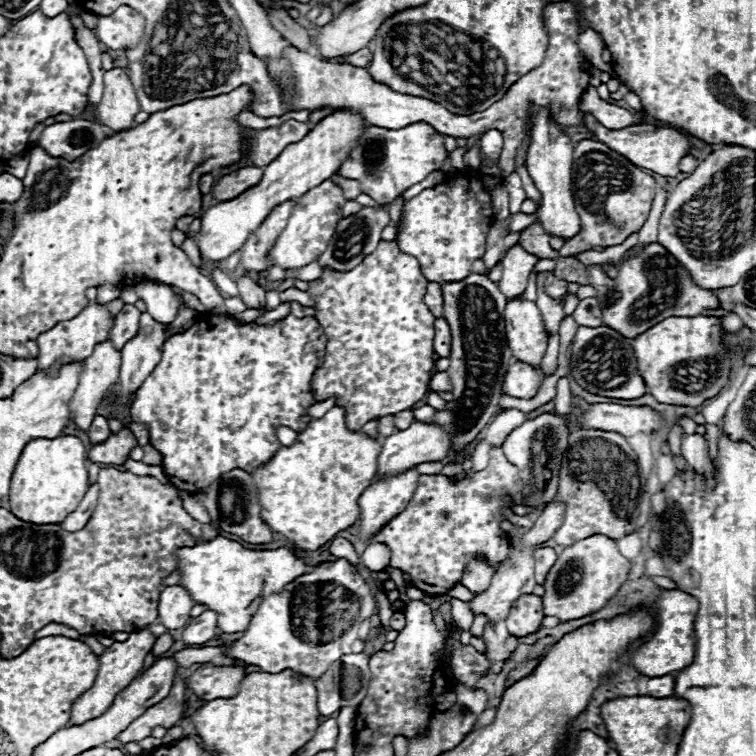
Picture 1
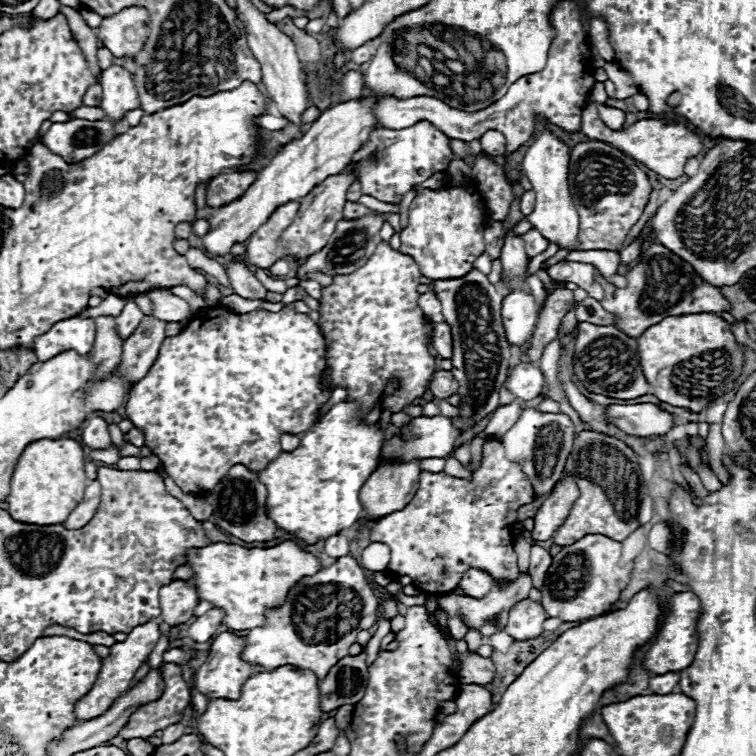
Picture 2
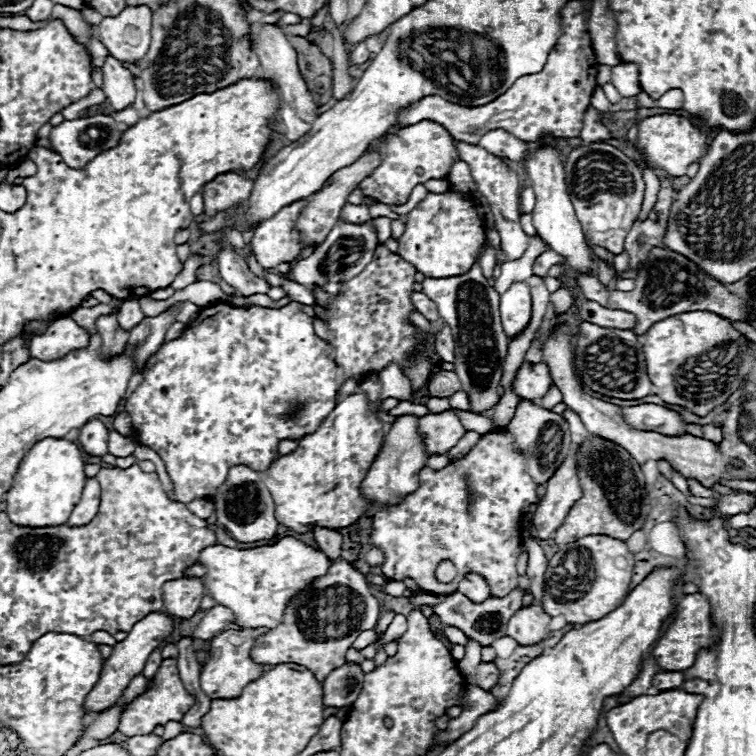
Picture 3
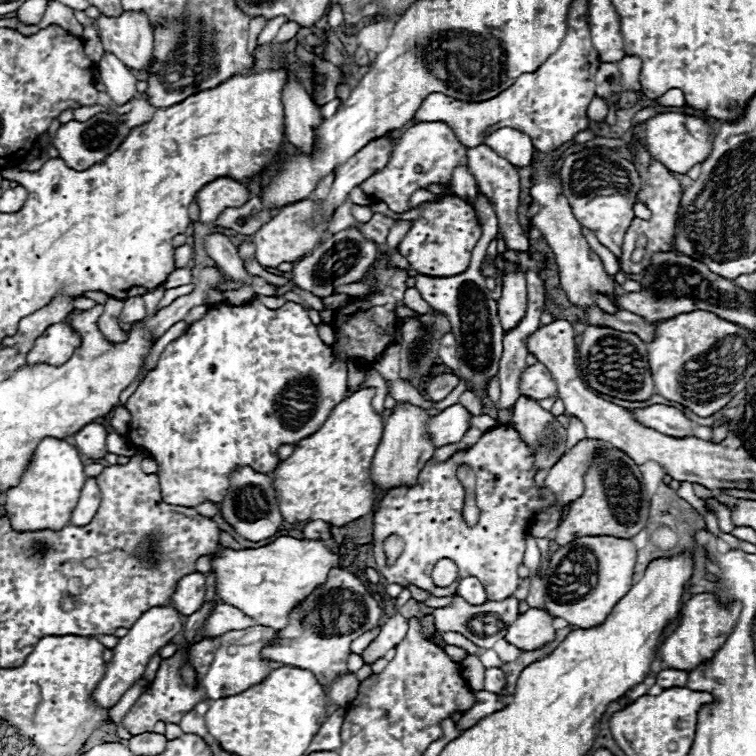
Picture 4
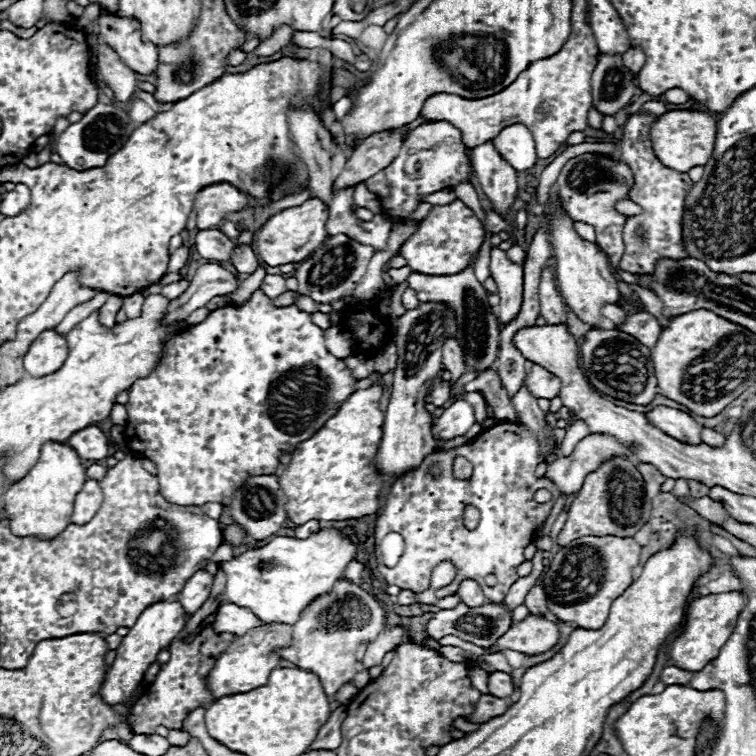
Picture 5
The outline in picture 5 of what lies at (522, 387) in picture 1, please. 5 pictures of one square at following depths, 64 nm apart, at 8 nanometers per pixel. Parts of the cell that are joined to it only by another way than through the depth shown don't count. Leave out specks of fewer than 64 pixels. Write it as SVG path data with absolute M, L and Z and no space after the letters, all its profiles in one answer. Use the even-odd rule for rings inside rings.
M536 364L526 374L524 386L528 388L528 392L534 398L548 398L548 400L552 400L560 392L560 380L554 374L550 374L548 370L544 370L544 368L536 366Z

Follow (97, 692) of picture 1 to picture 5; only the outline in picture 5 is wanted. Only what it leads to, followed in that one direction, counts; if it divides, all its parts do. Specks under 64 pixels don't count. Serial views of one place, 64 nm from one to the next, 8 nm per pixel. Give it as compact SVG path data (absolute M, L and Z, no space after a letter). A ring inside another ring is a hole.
M156 602L156 604L148 606L138 616L138 620L130 628L130 632L122 638L120 646L116 648L116 660L108 668L106 678L100 686L102 700L110 706L128 700L134 694L134 690L138 688L138 684L142 682L148 666L156 660L158 652L164 650L184 630L184 624L186 624L186 612L178 602Z

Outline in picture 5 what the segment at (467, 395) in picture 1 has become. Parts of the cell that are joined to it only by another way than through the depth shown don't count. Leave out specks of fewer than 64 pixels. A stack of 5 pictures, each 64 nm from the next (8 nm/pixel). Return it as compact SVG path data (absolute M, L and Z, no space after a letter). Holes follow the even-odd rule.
M492 209L485 210L486 212L486 230L490 234L496 234L502 231L506 231L509 228L509 223L504 222L504 219L496 214ZM468 266L460 274L452 276L428 276L414 272L408 276L408 286L418 294L420 302L442 302L454 312L458 324L456 338L464 348L468 370L484 372L492 368L500 350L500 324L498 316L492 312L492 306L488 304L488 290L474 274L474 266Z

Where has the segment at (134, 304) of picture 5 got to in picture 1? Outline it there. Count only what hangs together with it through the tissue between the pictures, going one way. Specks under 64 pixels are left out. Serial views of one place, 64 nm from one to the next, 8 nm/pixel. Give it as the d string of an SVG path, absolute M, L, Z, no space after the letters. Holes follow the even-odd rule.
M126 304L120 314L116 316L116 324L110 334L110 342L116 350L122 350L128 340L132 340L138 334L140 328L140 310L134 304Z

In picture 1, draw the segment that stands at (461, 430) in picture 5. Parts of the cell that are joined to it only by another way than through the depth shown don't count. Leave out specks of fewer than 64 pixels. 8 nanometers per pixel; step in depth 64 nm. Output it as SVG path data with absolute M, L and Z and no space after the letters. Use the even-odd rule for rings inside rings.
M412 422L410 428L398 430L396 434L384 438L382 450L378 454L378 472L376 478L388 478L388 476L398 476L422 462L438 462L446 458L448 454L448 434L442 430L442 426L434 424L422 424L422 422Z

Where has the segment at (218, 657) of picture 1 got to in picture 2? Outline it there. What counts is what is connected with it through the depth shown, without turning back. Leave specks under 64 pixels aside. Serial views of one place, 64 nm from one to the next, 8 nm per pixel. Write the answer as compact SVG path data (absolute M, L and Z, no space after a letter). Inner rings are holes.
M169 648L163 654L163 661L182 665L184 663L189 662L191 659L193 659L195 657L195 654L196 652L193 649L190 649L185 652L180 648Z

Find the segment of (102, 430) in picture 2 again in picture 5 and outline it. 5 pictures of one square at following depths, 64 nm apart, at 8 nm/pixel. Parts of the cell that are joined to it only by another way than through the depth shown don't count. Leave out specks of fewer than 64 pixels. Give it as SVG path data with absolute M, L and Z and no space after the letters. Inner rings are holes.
M86 426L84 430L70 436L68 446L72 446L84 460L102 460L108 456L108 438L98 426Z

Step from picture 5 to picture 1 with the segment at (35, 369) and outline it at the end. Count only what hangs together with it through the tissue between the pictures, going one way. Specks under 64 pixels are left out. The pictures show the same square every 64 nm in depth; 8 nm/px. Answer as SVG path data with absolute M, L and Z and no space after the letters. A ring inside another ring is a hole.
M90 302L76 318L58 322L56 326L52 326L44 334L40 334L38 336L38 348L40 348L40 352L38 352L38 370L48 372L50 368L54 368L58 364L82 362L84 358L88 358L88 354L92 354L94 346L98 342L104 342L108 338L108 334L112 332L114 318L116 318L116 314L112 314L106 308L106 304Z

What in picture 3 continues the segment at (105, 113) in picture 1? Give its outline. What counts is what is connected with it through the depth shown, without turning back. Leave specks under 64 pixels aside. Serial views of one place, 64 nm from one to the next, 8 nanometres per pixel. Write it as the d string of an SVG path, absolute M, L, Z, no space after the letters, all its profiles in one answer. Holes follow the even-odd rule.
M108 56L106 64L102 66L104 72L104 96L110 104L112 112L122 112L136 100L136 86L134 86L134 76L130 74L128 68L122 66L116 58Z

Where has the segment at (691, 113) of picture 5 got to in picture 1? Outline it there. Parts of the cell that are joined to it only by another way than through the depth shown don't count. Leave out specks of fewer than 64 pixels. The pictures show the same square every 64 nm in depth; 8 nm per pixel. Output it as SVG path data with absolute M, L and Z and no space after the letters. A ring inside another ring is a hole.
M586 114L586 126L596 134L598 142L604 142L610 150L616 150L620 156L628 158L632 164L640 168L648 168L660 176L676 176L678 174L678 162L690 154L692 144L690 140L676 128L666 124L636 124L628 126L624 130L608 130L604 128L592 114Z

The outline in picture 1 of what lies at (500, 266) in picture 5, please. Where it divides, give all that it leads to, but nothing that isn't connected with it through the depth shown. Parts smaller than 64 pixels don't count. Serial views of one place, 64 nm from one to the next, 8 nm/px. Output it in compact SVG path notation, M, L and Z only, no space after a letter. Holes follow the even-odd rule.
M524 298L510 300L504 308L504 324L512 354L520 362L526 362L540 370L540 362L548 346L548 332L536 304Z

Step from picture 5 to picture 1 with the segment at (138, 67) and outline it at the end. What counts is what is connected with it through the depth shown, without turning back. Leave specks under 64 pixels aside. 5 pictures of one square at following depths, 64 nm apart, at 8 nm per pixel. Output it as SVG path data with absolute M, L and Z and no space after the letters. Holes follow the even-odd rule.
M120 6L110 16L98 16L98 26L94 28L96 38L112 50L122 50L136 46L142 38L144 18L130 6Z

